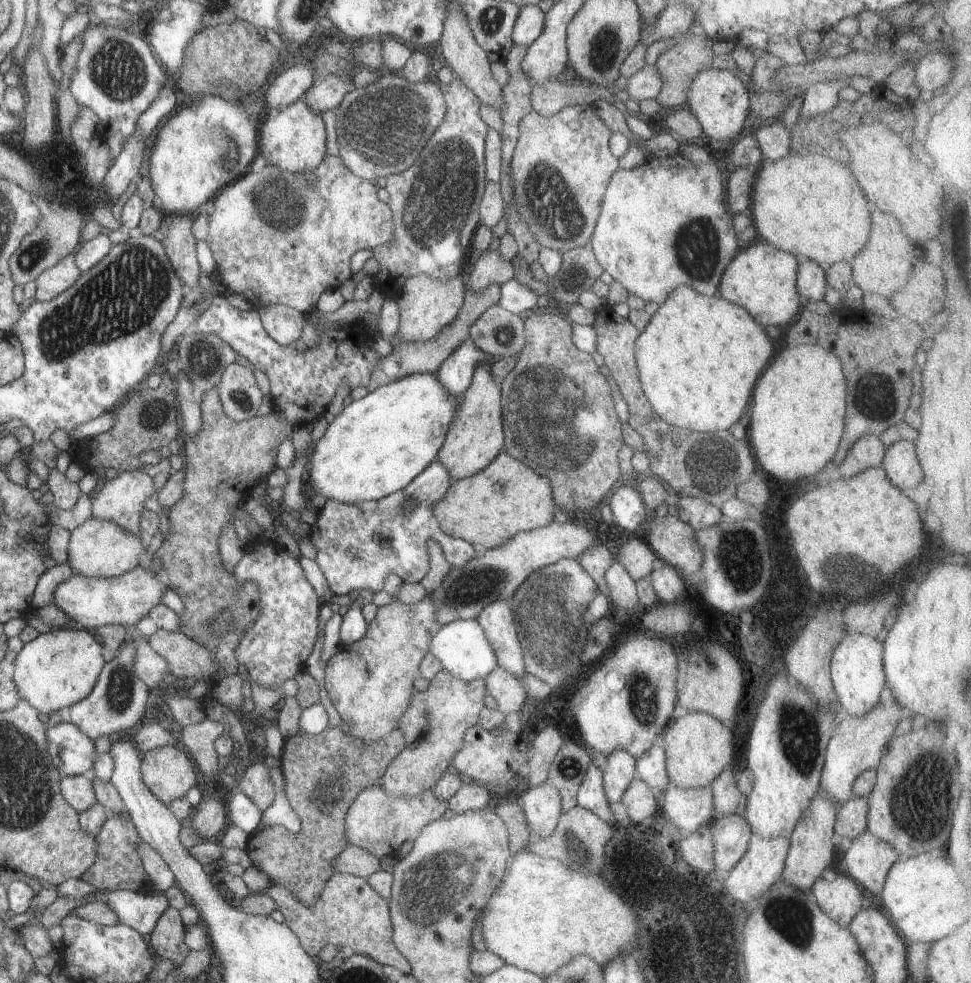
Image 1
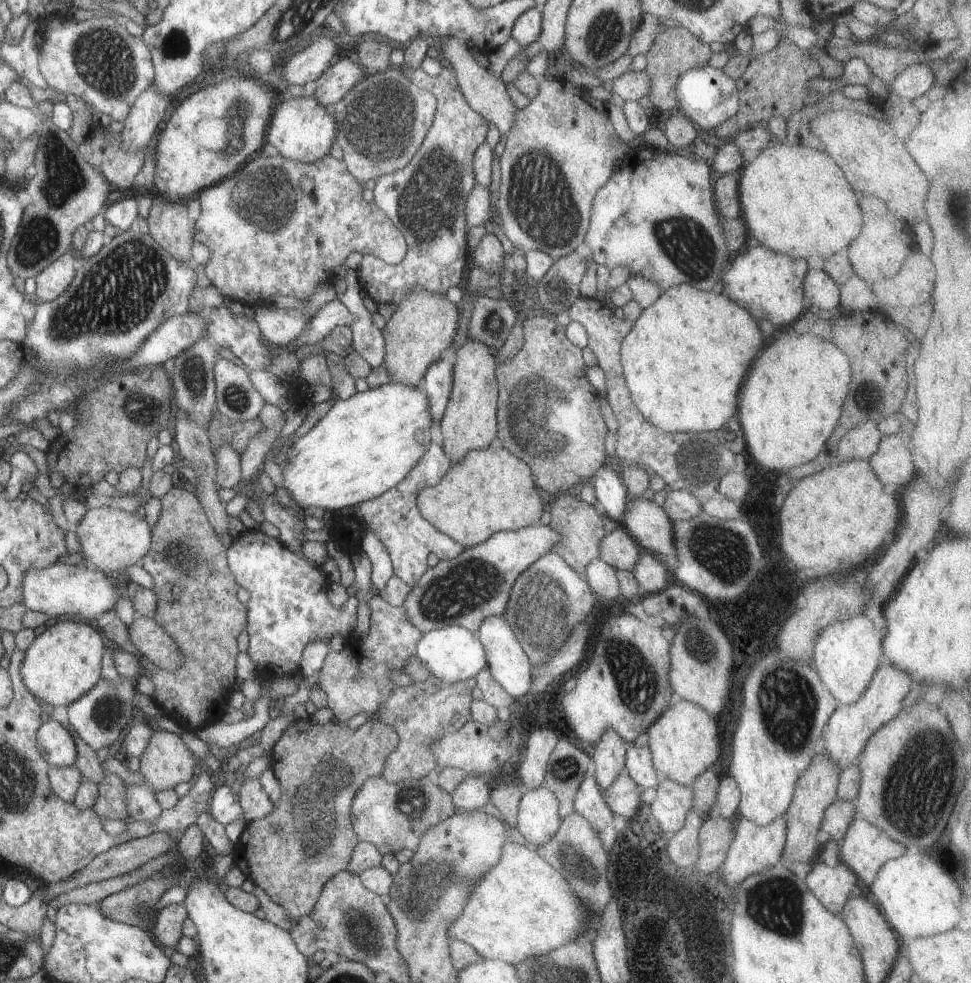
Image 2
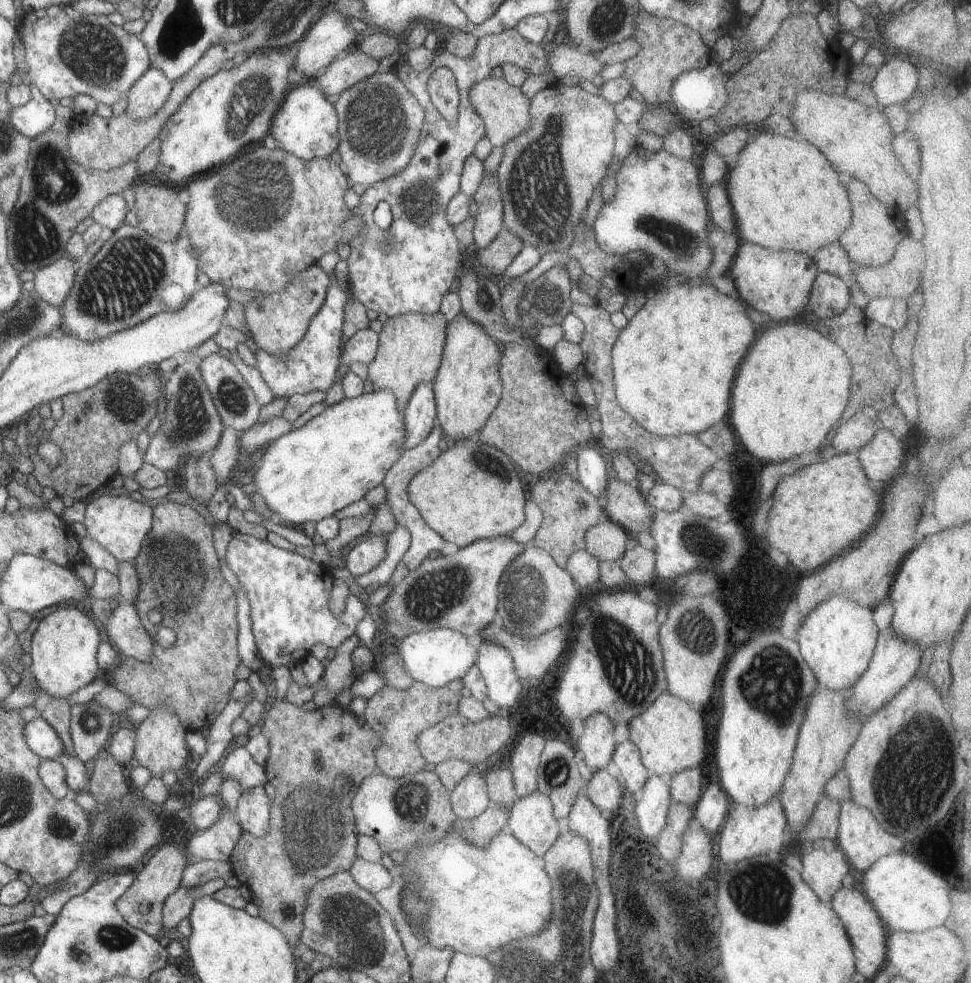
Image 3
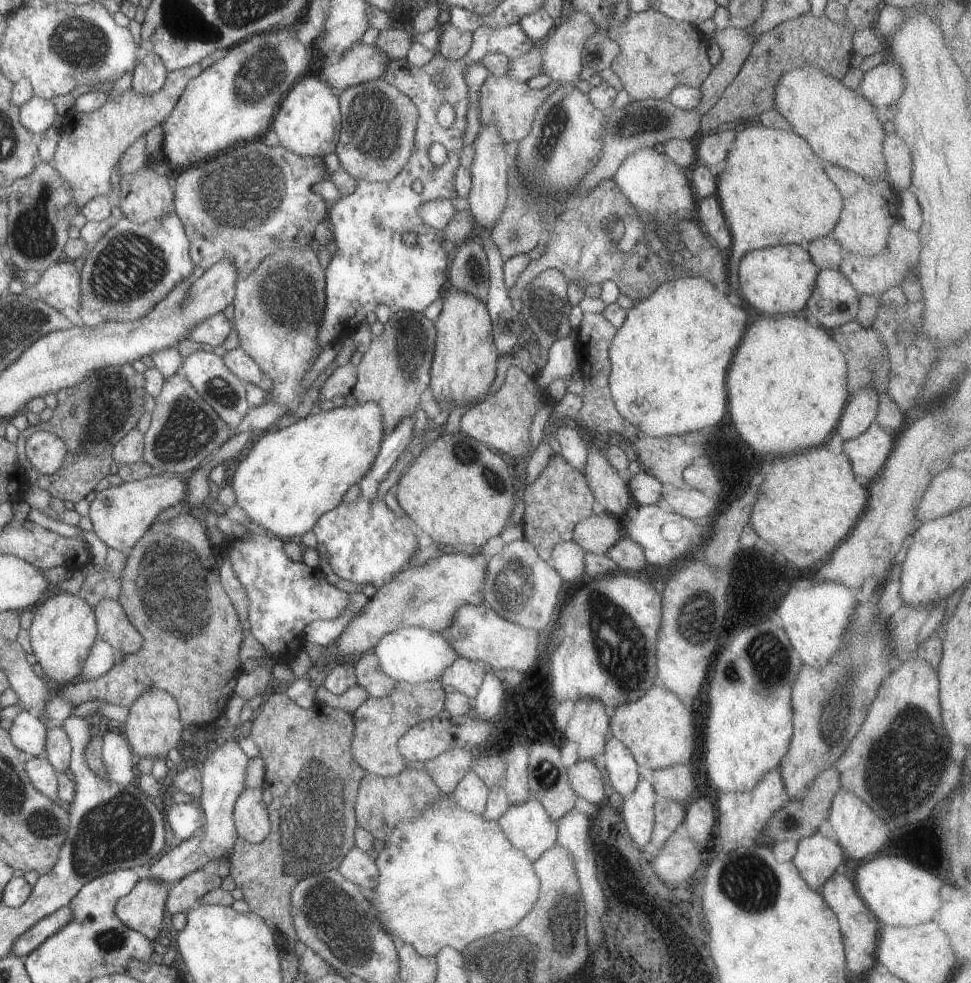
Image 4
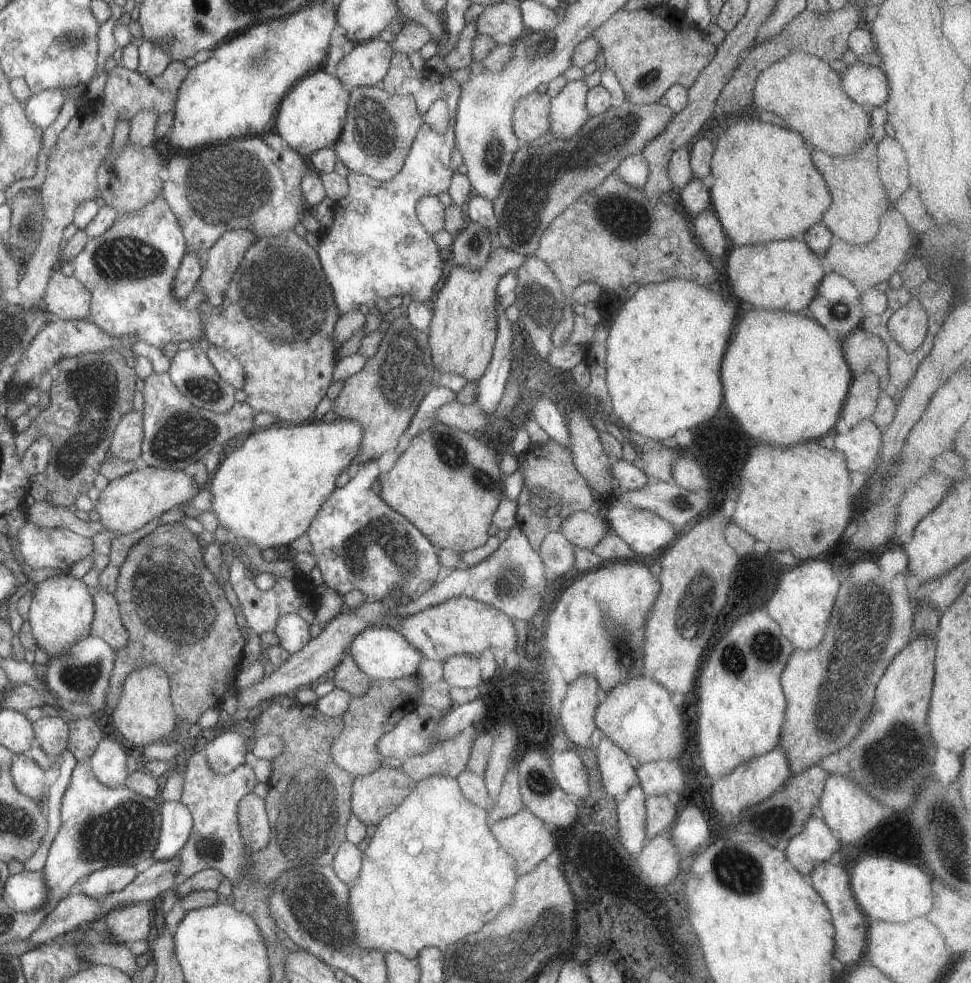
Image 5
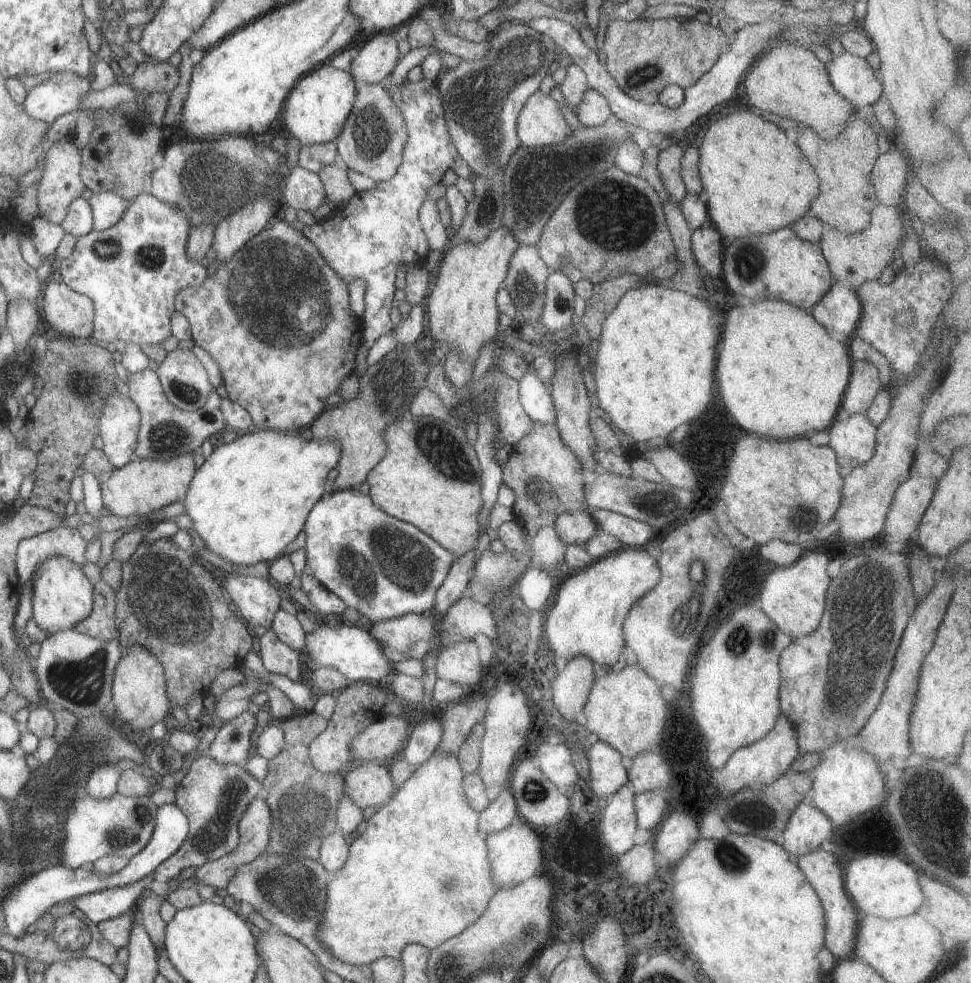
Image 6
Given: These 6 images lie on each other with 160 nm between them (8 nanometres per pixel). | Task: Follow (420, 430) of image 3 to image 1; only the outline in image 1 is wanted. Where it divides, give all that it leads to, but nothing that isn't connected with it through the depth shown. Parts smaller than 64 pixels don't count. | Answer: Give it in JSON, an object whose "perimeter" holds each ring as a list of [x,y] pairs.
{"perimeter":[[[469,336],[444,360],[437,370],[436,376],[451,392],[451,395],[460,398],[472,384],[477,365],[490,360]]]}

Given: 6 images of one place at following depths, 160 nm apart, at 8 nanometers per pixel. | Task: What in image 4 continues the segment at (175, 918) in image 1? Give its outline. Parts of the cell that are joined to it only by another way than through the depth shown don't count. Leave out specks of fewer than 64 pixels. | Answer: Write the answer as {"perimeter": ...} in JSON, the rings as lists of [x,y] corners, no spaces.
{"perimeter":[[[203,869],[187,874],[172,884],[165,902],[166,912],[173,915],[196,908],[207,892],[220,887],[222,879],[215,873],[206,873]]]}

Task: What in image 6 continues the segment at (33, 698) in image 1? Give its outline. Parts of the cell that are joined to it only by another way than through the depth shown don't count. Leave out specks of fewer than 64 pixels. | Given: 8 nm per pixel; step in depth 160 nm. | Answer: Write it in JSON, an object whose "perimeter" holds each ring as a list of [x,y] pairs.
{"perimeter":[[[53,556],[47,558],[34,573],[31,585],[31,601],[33,604],[34,622],[47,633],[55,633],[75,629],[77,624],[84,619],[88,619],[92,610],[92,584],[90,580],[82,574],[80,566],[76,566],[76,562],[68,560],[66,557]]]}

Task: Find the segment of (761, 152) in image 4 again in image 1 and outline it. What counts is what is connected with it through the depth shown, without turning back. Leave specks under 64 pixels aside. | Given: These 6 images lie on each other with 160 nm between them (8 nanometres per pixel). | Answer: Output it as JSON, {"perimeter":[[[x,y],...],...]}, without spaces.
{"perimeter":[[[792,151],[780,160],[764,158],[753,184],[749,213],[753,216],[760,240],[793,254],[798,260],[811,260],[821,266],[852,258],[864,248],[870,236],[870,212],[864,192],[860,190],[847,164],[836,153],[801,155]]]}

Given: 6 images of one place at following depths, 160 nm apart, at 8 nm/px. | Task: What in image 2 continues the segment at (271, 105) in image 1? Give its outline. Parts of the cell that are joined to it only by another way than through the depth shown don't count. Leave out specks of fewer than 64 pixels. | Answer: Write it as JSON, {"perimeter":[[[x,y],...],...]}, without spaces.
{"perimeter":[[[323,37],[316,40],[313,44],[299,49],[298,54],[294,54],[288,62],[288,66],[281,69],[284,82],[287,86],[291,84],[299,84],[304,86],[310,80],[316,80],[337,58],[338,41],[330,37]]]}

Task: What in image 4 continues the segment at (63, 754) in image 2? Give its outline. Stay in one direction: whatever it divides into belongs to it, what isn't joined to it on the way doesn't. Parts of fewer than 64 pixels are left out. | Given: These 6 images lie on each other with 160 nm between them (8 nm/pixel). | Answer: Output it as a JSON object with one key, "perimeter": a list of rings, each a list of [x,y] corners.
{"perimeter":[[[22,711],[9,729],[13,743],[28,756],[37,757],[48,743],[48,724],[29,711]]]}

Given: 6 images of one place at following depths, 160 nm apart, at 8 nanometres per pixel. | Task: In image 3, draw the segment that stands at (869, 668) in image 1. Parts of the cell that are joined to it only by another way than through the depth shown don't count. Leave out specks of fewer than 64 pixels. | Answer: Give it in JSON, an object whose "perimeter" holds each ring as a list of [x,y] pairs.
{"perimeter":[[[830,597],[820,603],[798,630],[798,644],[810,670],[824,688],[848,694],[861,674],[869,667],[879,628],[869,608],[844,597]]]}

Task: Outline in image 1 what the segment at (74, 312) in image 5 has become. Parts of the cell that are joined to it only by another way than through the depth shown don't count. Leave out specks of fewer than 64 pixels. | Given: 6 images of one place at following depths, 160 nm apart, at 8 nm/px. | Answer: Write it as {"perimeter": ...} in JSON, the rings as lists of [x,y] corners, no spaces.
{"perimeter":[[[75,255],[62,258],[56,266],[45,270],[36,280],[36,293],[33,300],[49,301],[56,298],[62,291],[70,288],[82,274],[76,266]]]}

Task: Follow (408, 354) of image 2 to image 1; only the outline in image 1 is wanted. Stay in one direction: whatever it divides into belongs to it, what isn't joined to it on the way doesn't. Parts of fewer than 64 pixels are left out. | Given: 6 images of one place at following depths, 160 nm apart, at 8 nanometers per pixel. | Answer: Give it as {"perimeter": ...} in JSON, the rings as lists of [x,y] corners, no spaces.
{"perimeter":[[[424,273],[410,277],[395,296],[401,316],[396,333],[398,340],[423,343],[433,339],[460,312],[465,301],[465,291],[461,274],[449,279],[435,279]]]}

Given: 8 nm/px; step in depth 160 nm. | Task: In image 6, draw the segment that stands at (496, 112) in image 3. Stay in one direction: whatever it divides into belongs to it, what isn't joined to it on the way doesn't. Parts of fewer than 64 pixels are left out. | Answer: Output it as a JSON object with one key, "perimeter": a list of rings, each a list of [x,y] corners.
{"perimeter":[[[541,91],[531,94],[517,118],[517,135],[525,147],[545,147],[560,144],[570,131],[558,103]]]}

